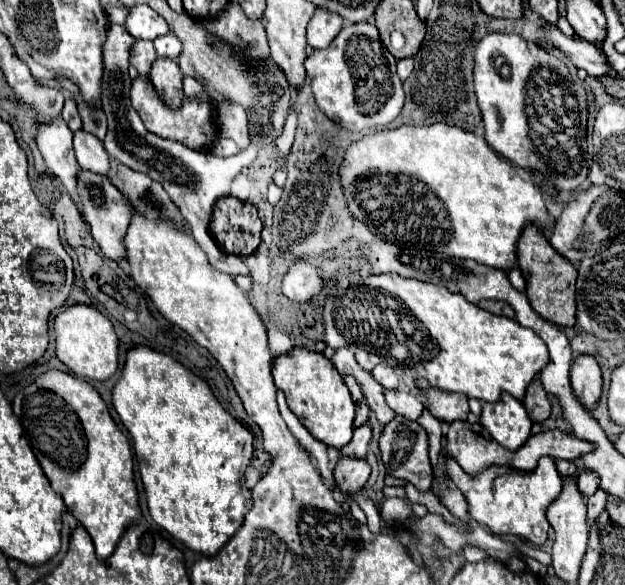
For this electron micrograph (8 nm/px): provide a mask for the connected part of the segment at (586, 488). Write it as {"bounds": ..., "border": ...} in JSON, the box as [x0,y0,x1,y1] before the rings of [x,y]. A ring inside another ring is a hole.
{"bounds":[577,470,599,496],"border":[[[591,470],[579,472],[579,476],[577,476],[577,486],[579,486],[581,494],[593,496],[595,490],[599,488],[599,474],[597,474],[597,472],[591,472]]]}

